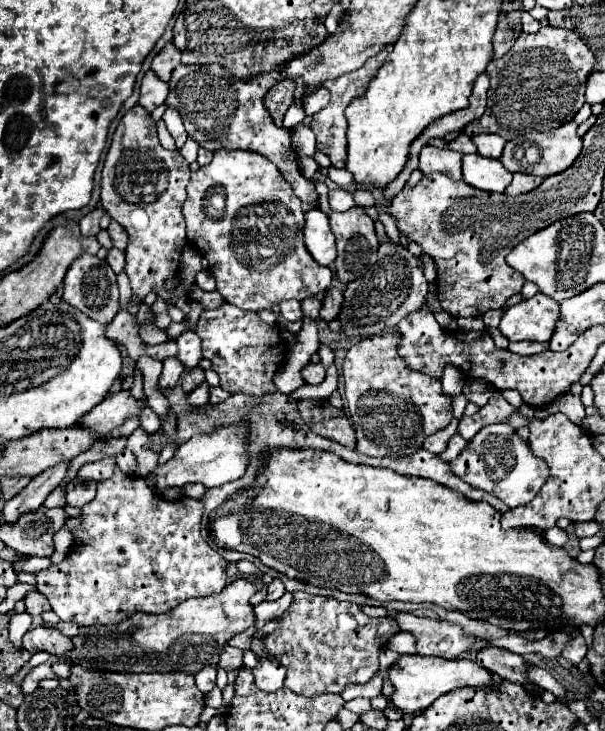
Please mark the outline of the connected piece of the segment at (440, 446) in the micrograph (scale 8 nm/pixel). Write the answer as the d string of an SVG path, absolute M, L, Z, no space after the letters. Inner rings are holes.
M453 420L453 422L451 422L447 428L443 428L441 432L435 432L435 434L427 436L425 442L423 442L423 448L429 450L429 452L433 452L433 454L441 454L441 452L447 448L447 440L449 440L453 434L457 434L457 424L459 424L459 420Z

